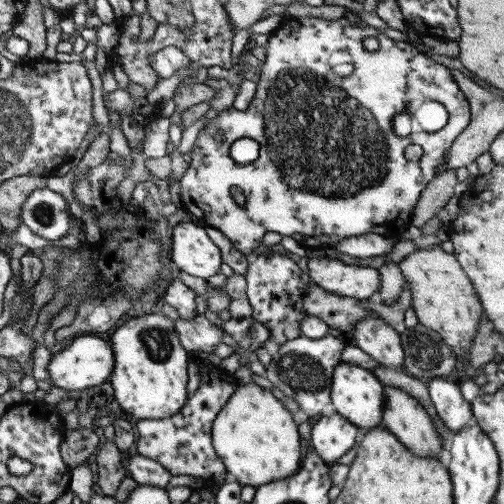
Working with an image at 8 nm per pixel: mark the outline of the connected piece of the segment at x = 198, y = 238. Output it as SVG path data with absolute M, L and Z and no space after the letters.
M181 220L168 233L171 239L170 259L178 270L203 279L219 272L220 252L207 237L203 226Z

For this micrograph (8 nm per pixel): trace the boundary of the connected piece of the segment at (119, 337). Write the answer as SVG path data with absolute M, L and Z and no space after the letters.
M151 313L131 317L111 333L110 346L113 354L113 369L111 369L108 382L113 389L113 401L117 402L133 421L164 419L177 413L185 404L187 400L187 351L180 345L175 325L167 315Z

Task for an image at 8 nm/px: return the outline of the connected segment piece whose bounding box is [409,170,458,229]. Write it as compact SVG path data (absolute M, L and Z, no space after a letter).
M456 170L441 171L427 187L421 190L419 200L411 212L410 224L419 229L429 218L433 218L437 210L453 196L453 187L457 183Z

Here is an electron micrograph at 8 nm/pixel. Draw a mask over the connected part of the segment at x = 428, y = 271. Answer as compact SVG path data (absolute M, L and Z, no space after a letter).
M435 246L428 250L415 249L403 257L397 266L403 278L407 280L411 298L410 307L418 323L437 332L441 340L449 346L449 350L457 358L461 380L479 382L479 368L473 367L469 362L469 348L477 334L479 318L484 312L473 290L473 284L460 264L452 254L445 254L439 246Z

